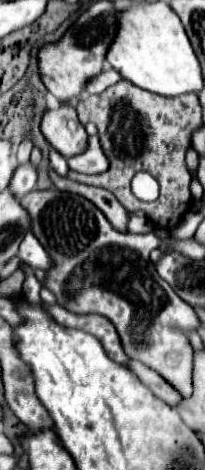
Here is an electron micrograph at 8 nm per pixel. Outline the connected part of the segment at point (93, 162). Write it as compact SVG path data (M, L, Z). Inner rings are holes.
M89 136L85 152L67 158L67 164L69 164L71 170L83 172L83 174L101 174L109 168L109 162L107 162L107 158L101 150L97 136Z

